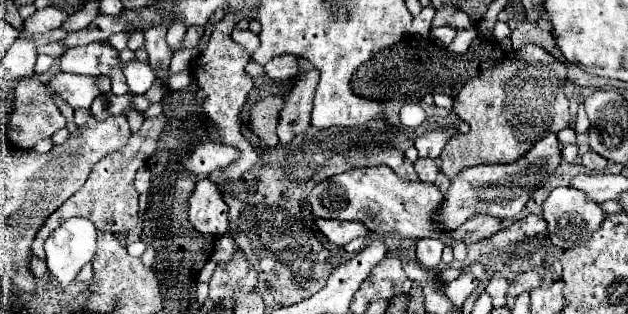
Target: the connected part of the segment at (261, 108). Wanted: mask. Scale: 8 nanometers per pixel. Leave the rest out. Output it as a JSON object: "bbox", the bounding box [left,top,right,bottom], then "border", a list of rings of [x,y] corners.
{"bbox":[248,96,284,148],"border":[[[266,96],[258,100],[250,110],[250,122],[248,128],[268,146],[274,148],[278,144],[276,138],[276,124],[280,108],[284,106],[284,100],[280,96]]]}

